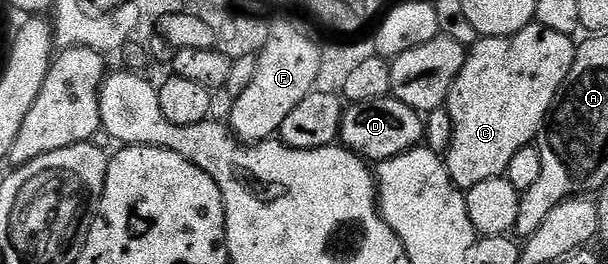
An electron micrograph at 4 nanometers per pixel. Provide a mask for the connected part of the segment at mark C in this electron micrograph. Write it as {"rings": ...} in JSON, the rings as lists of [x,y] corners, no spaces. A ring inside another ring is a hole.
{"rings":[[[535,22],[513,36],[477,39],[467,49],[464,65],[450,90],[446,105],[450,118],[454,118],[454,142],[446,153],[446,163],[450,178],[460,189],[478,186],[478,182],[486,182],[486,178],[504,176],[514,154],[529,147],[539,137],[544,119],[556,103],[560,88],[574,66],[577,51],[578,44],[573,37],[546,30],[546,26]]]}

